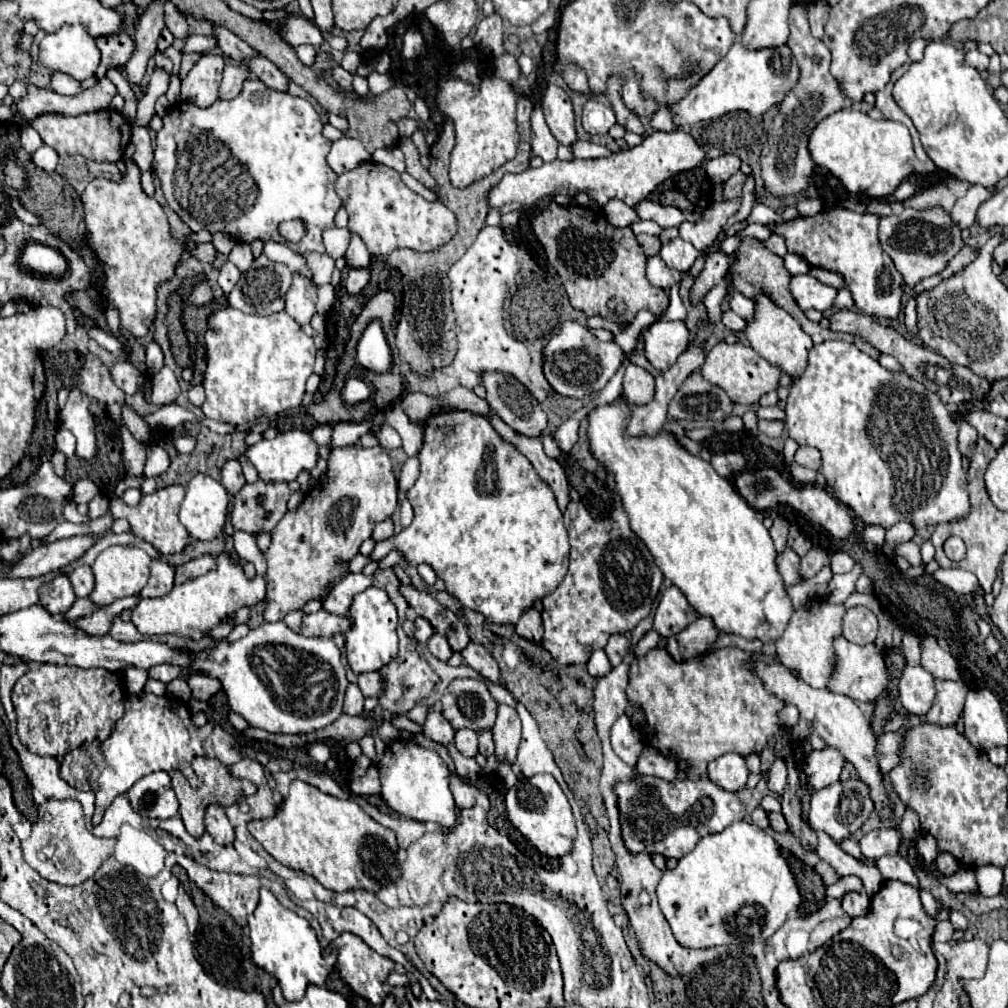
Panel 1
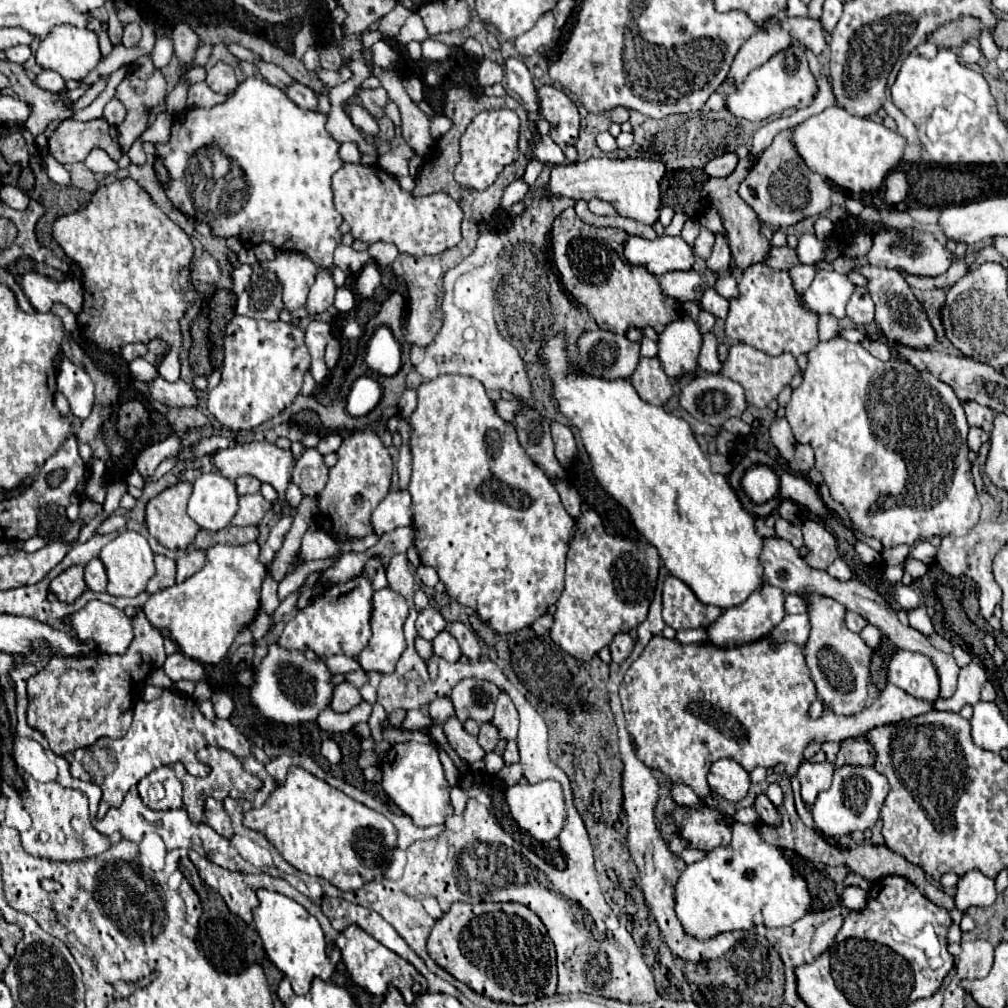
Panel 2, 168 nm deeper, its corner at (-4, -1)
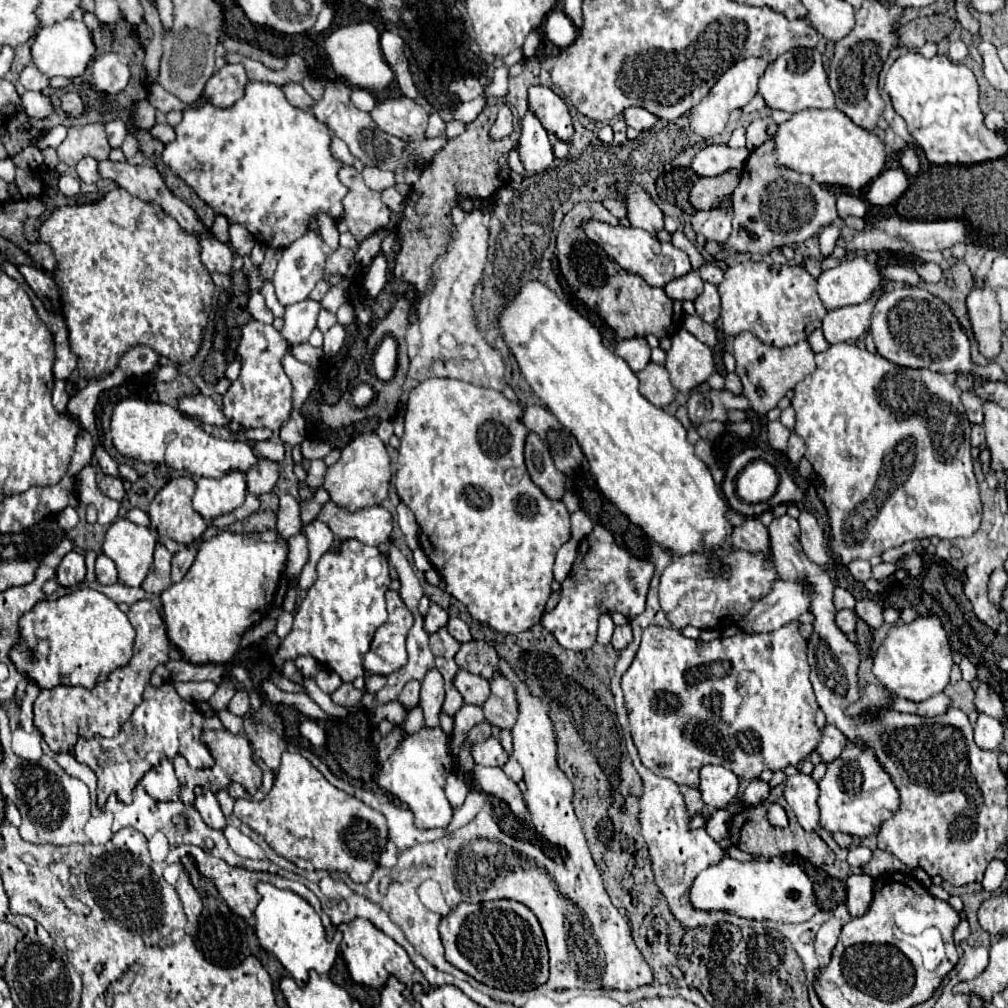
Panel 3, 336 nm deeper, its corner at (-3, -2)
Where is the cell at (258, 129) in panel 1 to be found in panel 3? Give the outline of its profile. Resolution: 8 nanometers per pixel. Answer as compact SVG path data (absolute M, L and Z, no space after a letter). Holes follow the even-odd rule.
M249 82L245 96L231 108L217 108L205 102L201 108L183 110L183 120L175 126L175 134L175 142L167 144L163 150L163 162L175 176L191 186L215 214L223 214L229 224L243 224L259 244L279 250L291 246L311 228L315 214L321 210L335 222L341 222L341 200L347 190L337 178L341 162L331 152L329 128L311 112L293 108L279 86Z

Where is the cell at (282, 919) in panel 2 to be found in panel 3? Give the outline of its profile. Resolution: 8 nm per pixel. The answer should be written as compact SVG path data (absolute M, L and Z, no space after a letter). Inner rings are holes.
M265 882L257 884L257 892L261 894L261 902L255 908L255 934L259 938L259 944L267 952L275 954L275 958L287 968L287 972L299 986L305 986L311 970L315 970L317 974L330 972L339 954L341 938L339 935L334 940L325 938L321 918L311 908L311 904L307 904L291 890L279 890Z

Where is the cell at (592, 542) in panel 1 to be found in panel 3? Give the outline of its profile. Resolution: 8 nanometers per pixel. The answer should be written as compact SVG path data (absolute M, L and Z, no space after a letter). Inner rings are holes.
M601 524L579 544L577 558L571 566L569 576L561 584L559 604L543 614L541 624L555 636L555 640L573 652L585 652L595 644L597 624L601 614L621 612L627 618L635 618L645 612L645 596L653 576L653 562L641 560L627 550L619 548L613 534Z

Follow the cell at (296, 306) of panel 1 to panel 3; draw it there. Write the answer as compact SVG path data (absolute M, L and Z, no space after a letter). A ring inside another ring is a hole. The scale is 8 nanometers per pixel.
M311 228L299 240L295 240L289 248L283 250L283 256L281 256L275 276L273 276L277 300L281 304L283 304L283 300L305 300L311 294L311 290L315 288L315 284L321 280L323 266L325 266L325 246L323 246L319 230Z

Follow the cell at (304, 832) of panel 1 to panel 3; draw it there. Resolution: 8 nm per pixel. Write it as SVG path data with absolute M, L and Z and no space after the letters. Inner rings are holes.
M291 752L283 754L271 792L261 802L237 800L235 816L301 870L345 872L357 884L369 882L389 834L381 812L329 784L309 760Z

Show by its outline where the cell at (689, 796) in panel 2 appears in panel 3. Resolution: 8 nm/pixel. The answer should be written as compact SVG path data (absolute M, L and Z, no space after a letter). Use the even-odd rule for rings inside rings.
M717 810L715 816L709 818L709 822L705 824L705 830L707 834L713 838L713 840L721 840L729 834L729 822L733 820L733 816L729 814L729 810Z

